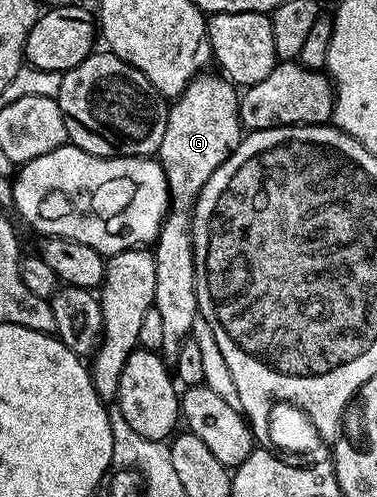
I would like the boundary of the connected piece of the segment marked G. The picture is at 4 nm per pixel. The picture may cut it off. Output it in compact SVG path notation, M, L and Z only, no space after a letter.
M202 72L191 79L185 91L170 105L167 132L163 132L159 151L159 161L169 185L170 207L152 251L155 260L153 309L159 312L163 327L160 353L169 360L176 359L185 339L192 335L193 325L199 317L193 255L193 206L203 184L211 180L211 172L215 172L215 168L231 156L243 137L238 87L220 73L209 73Z

